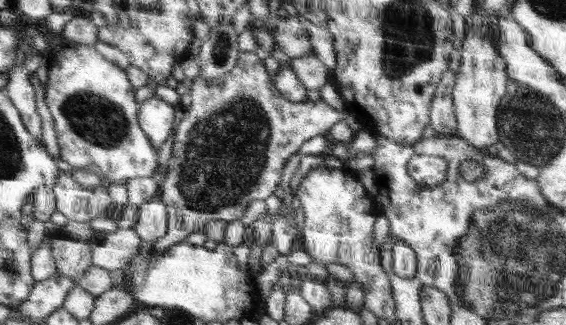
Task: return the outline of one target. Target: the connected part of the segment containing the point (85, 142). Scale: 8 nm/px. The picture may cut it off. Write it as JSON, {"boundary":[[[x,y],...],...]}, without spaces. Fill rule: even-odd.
{"boundary":[[[77,45],[74,48],[64,47],[61,51],[55,54],[54,61],[50,64],[48,81],[44,85],[46,87],[45,102],[50,109],[54,119],[54,128],[57,134],[59,144],[59,158],[68,162],[74,169],[94,170],[100,175],[108,178],[110,183],[126,184],[134,178],[152,177],[157,170],[158,155],[157,150],[150,144],[149,138],[140,128],[138,120],[139,104],[134,99],[135,88],[130,84],[127,72],[125,69],[116,66],[113,62],[106,60],[96,49],[94,45]]]}

